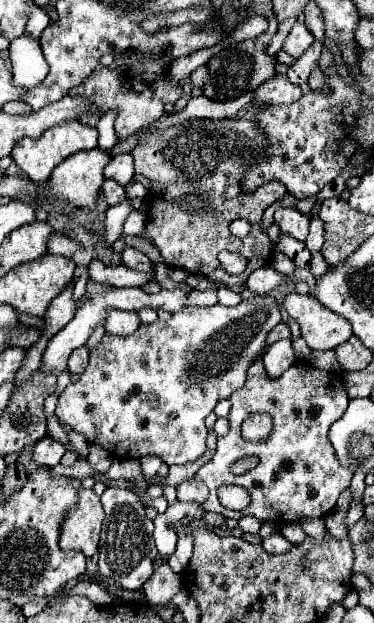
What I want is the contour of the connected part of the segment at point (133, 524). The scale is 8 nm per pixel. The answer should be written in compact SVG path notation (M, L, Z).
M108 487L100 499L106 511L106 519L104 519L104 529L100 535L98 571L104 581L110 581L122 589L128 589L128 591L142 589L144 581L154 571L154 557L158 555L154 537L152 537L154 525L146 517L142 503L128 489Z

